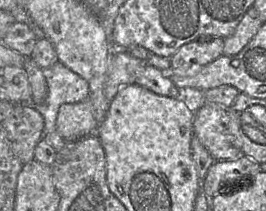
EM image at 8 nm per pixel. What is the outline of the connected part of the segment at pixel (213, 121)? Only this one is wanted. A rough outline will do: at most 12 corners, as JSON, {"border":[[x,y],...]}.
{"border":[[201,104],[193,134],[216,161],[245,156],[229,108]]}

